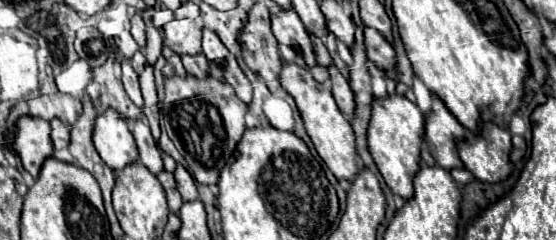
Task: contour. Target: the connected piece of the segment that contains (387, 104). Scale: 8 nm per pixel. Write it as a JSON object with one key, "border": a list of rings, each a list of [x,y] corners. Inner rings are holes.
{"border":[[[398,94],[374,100],[372,118],[368,126],[368,150],[382,178],[386,180],[388,188],[404,200],[410,200],[410,196],[414,196],[412,180],[414,180],[414,172],[418,172],[422,164],[420,158],[422,138],[424,138],[424,114],[414,102]]]}

